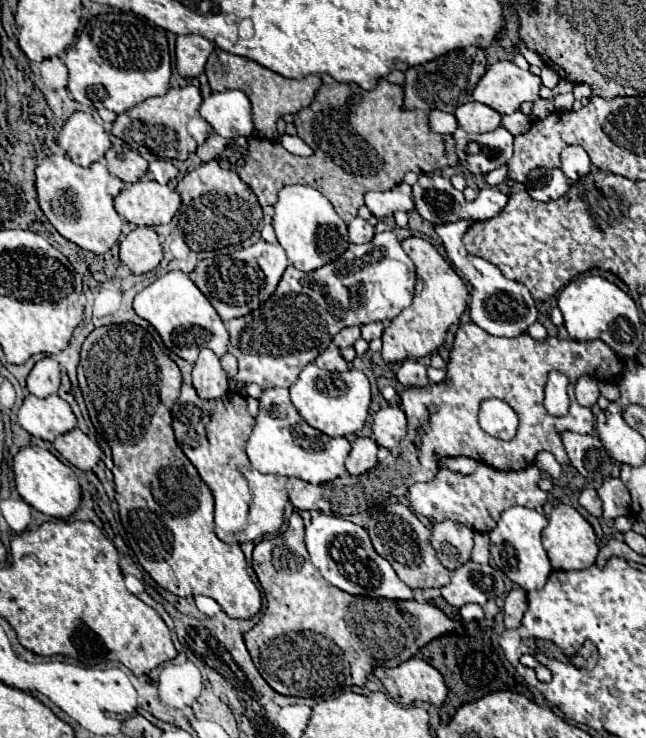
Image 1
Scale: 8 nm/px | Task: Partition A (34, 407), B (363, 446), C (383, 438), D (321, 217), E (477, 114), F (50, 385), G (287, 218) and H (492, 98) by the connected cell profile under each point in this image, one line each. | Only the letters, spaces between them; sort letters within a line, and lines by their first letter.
A
B
C
D G
E
F
H

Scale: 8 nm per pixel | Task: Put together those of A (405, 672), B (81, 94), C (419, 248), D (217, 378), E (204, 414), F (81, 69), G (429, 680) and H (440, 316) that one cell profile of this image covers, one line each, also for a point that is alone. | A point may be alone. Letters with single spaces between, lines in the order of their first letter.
A G
B F
C H
D
E

